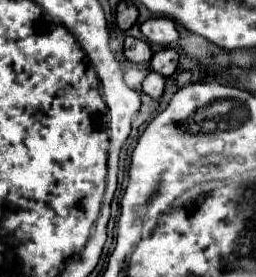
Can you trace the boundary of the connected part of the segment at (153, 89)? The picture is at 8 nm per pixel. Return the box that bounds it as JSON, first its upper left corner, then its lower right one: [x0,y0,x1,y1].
[143,70,165,98]

